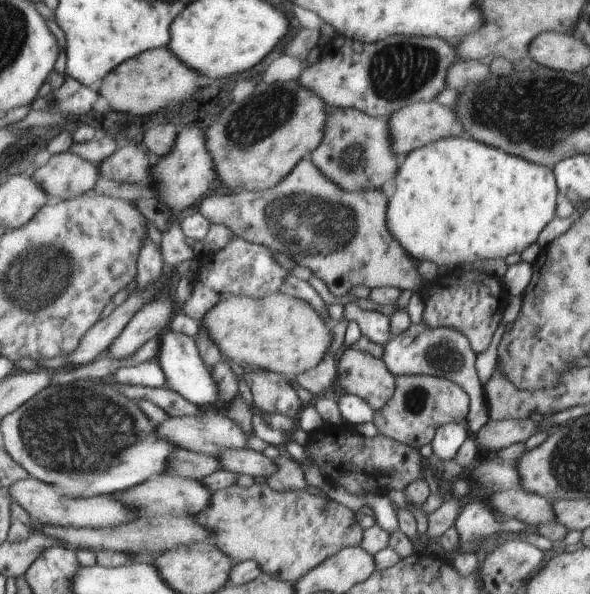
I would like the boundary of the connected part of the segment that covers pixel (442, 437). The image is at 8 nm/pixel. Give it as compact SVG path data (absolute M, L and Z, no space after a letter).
M465 421L440 426L430 442L433 455L441 461L454 459L459 447L467 440L470 434L471 431L467 428Z

